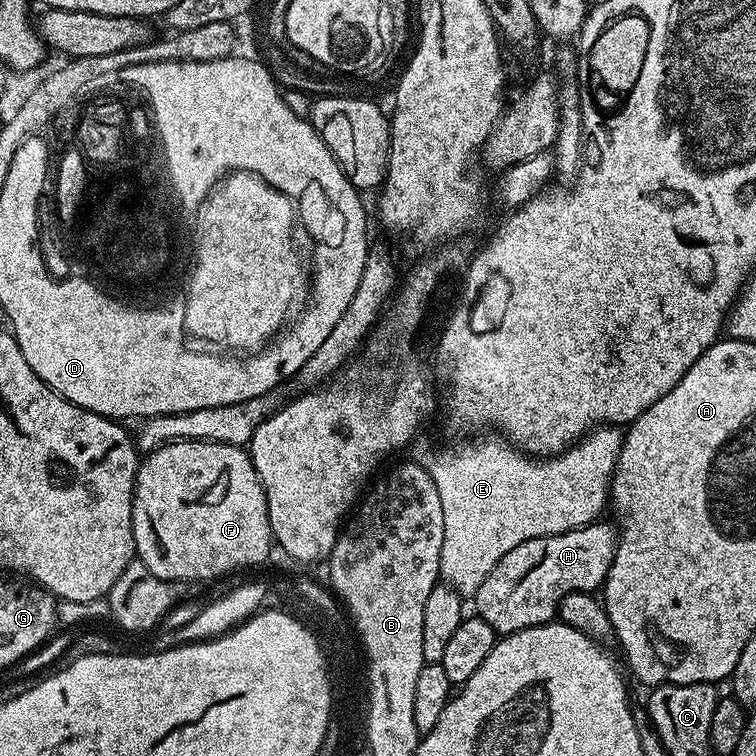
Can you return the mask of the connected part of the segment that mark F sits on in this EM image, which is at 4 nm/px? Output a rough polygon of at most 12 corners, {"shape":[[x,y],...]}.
{"shape":[[183,440],[140,461],[135,555],[163,580],[264,564],[244,448]]}

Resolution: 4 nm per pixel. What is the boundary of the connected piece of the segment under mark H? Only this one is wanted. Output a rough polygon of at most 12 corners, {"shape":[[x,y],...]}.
{"shape":[[611,523],[530,538],[487,574],[475,615],[498,634],[557,619],[595,593]]}

